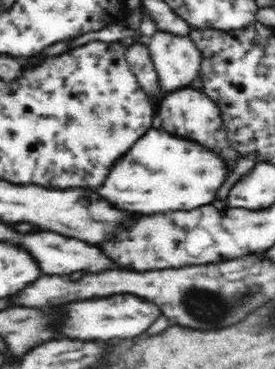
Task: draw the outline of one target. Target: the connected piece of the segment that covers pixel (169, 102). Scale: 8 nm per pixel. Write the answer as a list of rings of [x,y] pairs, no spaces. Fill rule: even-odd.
[[[190,84],[186,87],[177,87],[164,93],[159,108],[157,114],[162,119],[162,128],[173,132],[173,135],[177,134],[178,137],[187,138],[187,140],[207,148],[213,154],[217,154],[217,158],[223,162],[223,168],[225,168],[227,176],[235,172],[237,162],[242,157],[241,151],[229,139],[229,135],[227,135],[229,129],[223,121],[221,107],[217,105],[217,101],[209,93],[205,93],[203,89],[193,88]]]

